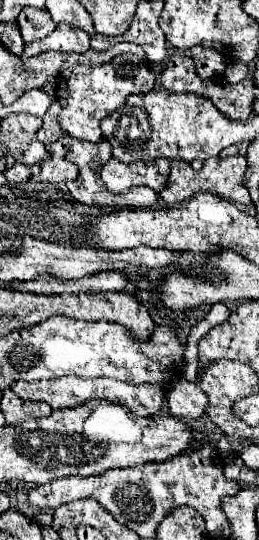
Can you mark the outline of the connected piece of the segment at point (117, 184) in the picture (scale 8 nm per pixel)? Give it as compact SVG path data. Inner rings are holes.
M112 158L102 168L102 182L112 192L124 192L136 184L154 188L156 194L164 190L170 176L170 160L154 160L154 162L132 162L124 164Z

